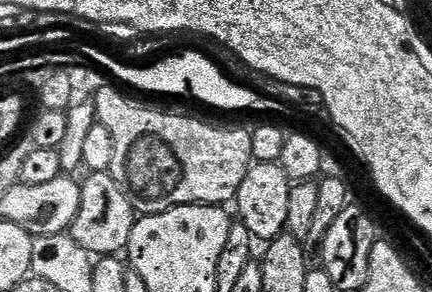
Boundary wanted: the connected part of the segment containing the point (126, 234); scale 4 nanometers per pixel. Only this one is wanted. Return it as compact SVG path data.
M110 172L90 174L88 180L82 182L80 212L76 212L76 220L68 231L76 245L84 247L92 256L118 256L122 249L123 253L130 246L132 228L136 221L135 203L123 183L112 175Z

